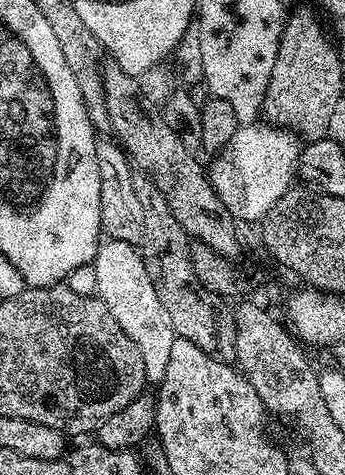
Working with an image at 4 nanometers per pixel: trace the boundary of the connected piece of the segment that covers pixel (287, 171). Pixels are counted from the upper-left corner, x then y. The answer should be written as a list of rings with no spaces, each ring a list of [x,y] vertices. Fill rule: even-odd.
[[[270,124],[259,125],[240,125],[238,132],[233,136],[233,140],[229,140],[229,144],[225,144],[225,148],[214,155],[212,162],[215,163],[212,164],[211,170],[209,166],[211,187],[219,193],[226,210],[240,223],[258,223],[262,220],[269,212],[269,208],[273,208],[273,204],[277,204],[277,200],[281,196],[285,196],[285,192],[291,189],[293,183],[296,181],[299,169],[300,139],[286,128]]]

